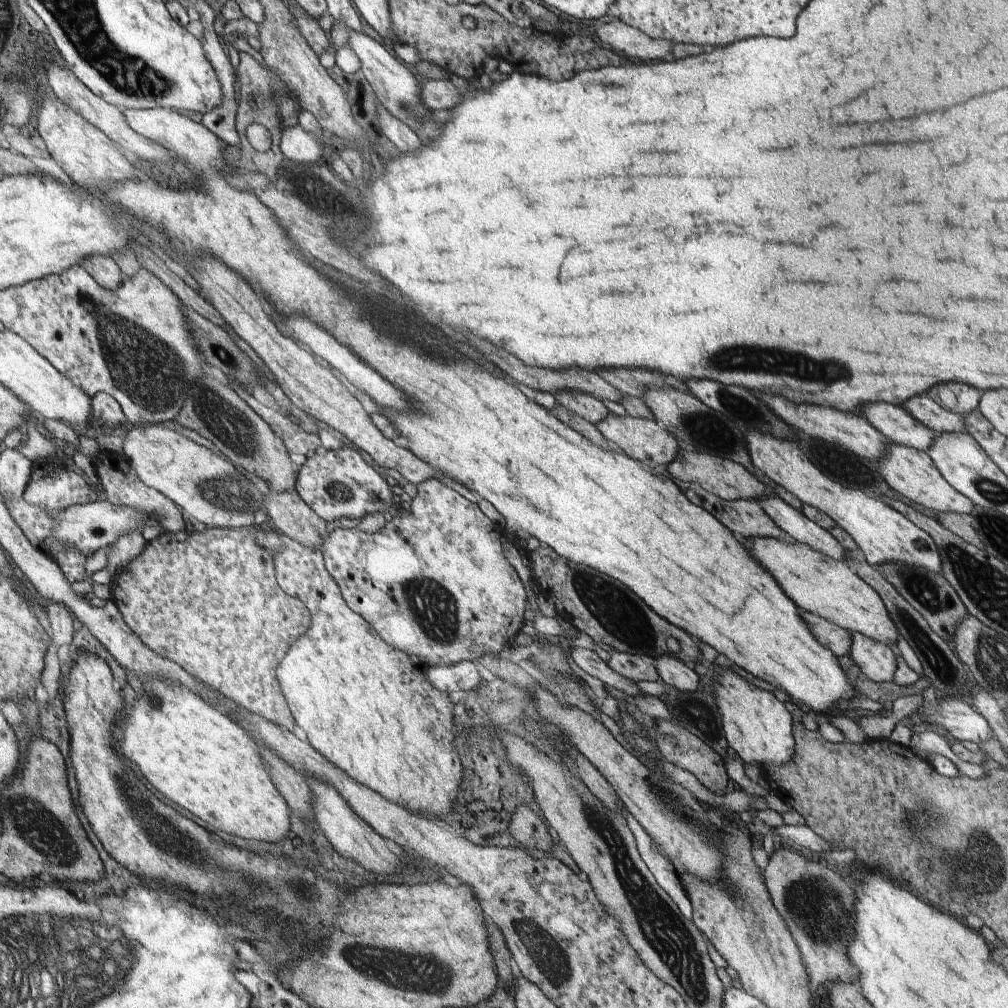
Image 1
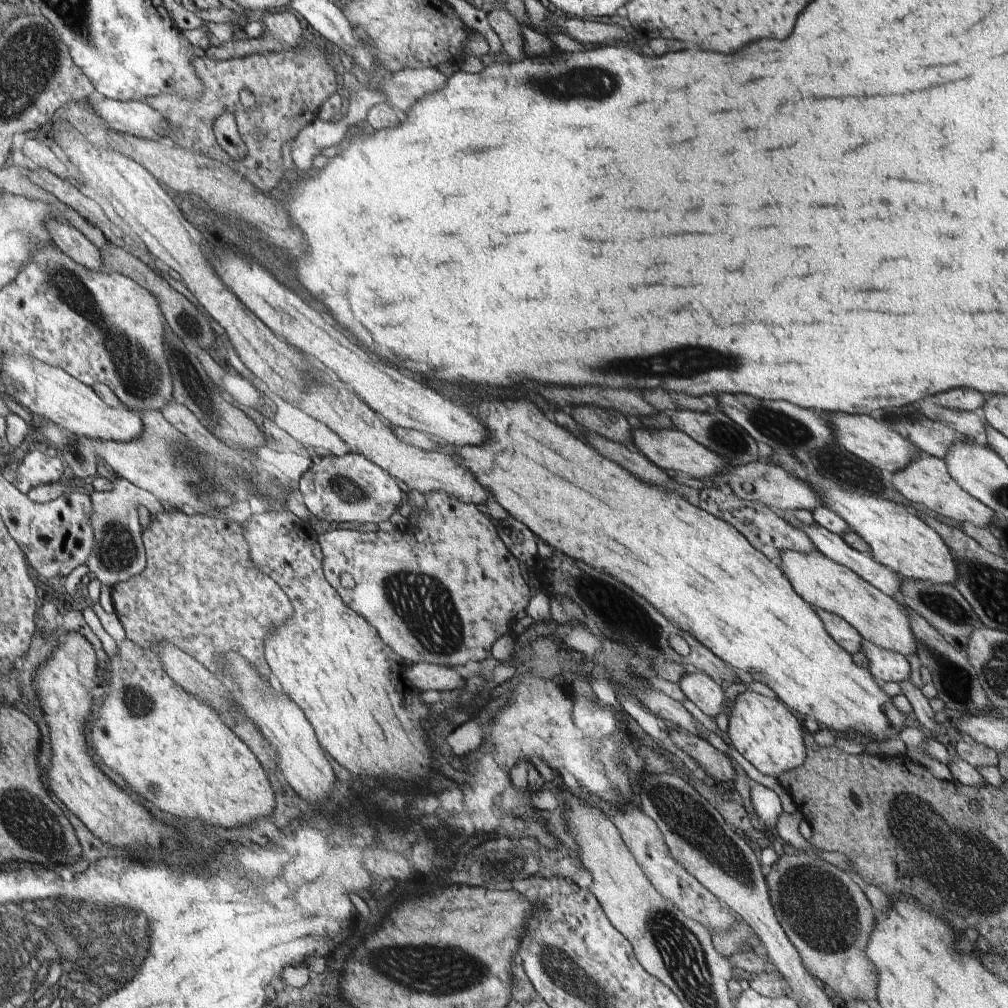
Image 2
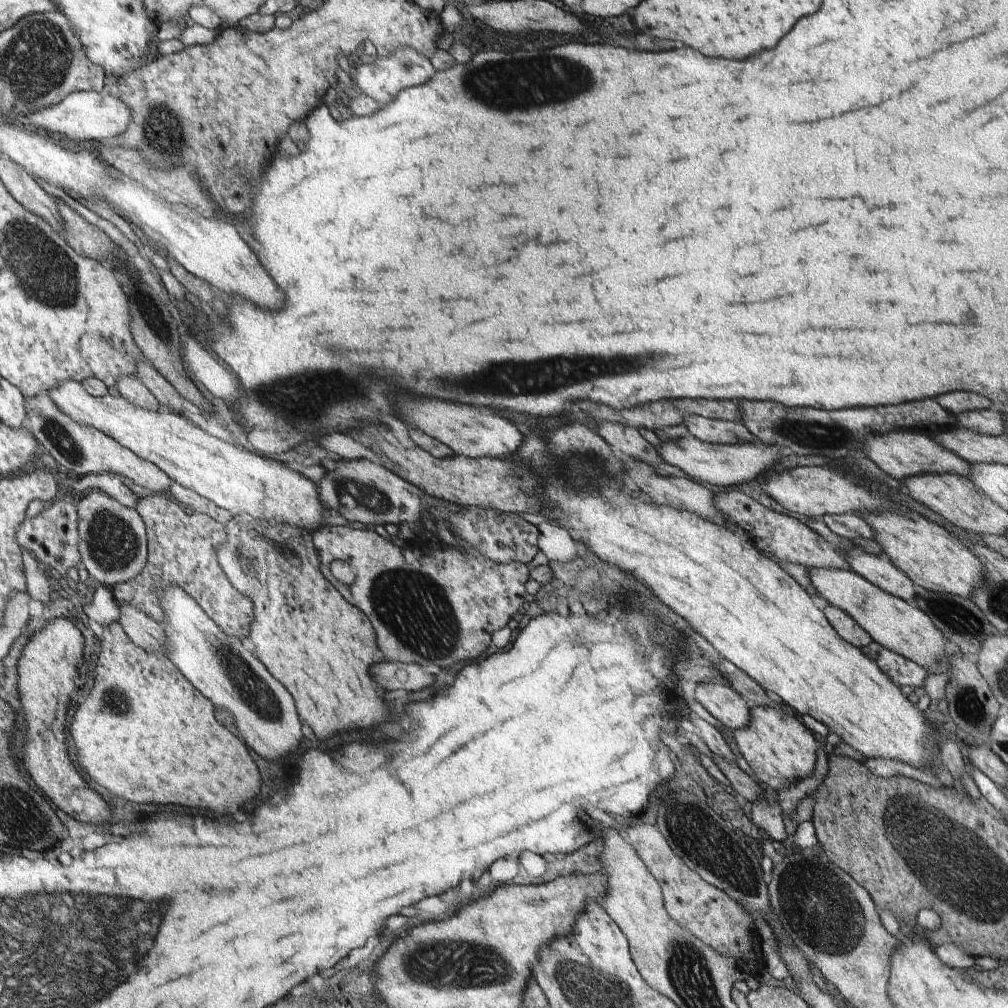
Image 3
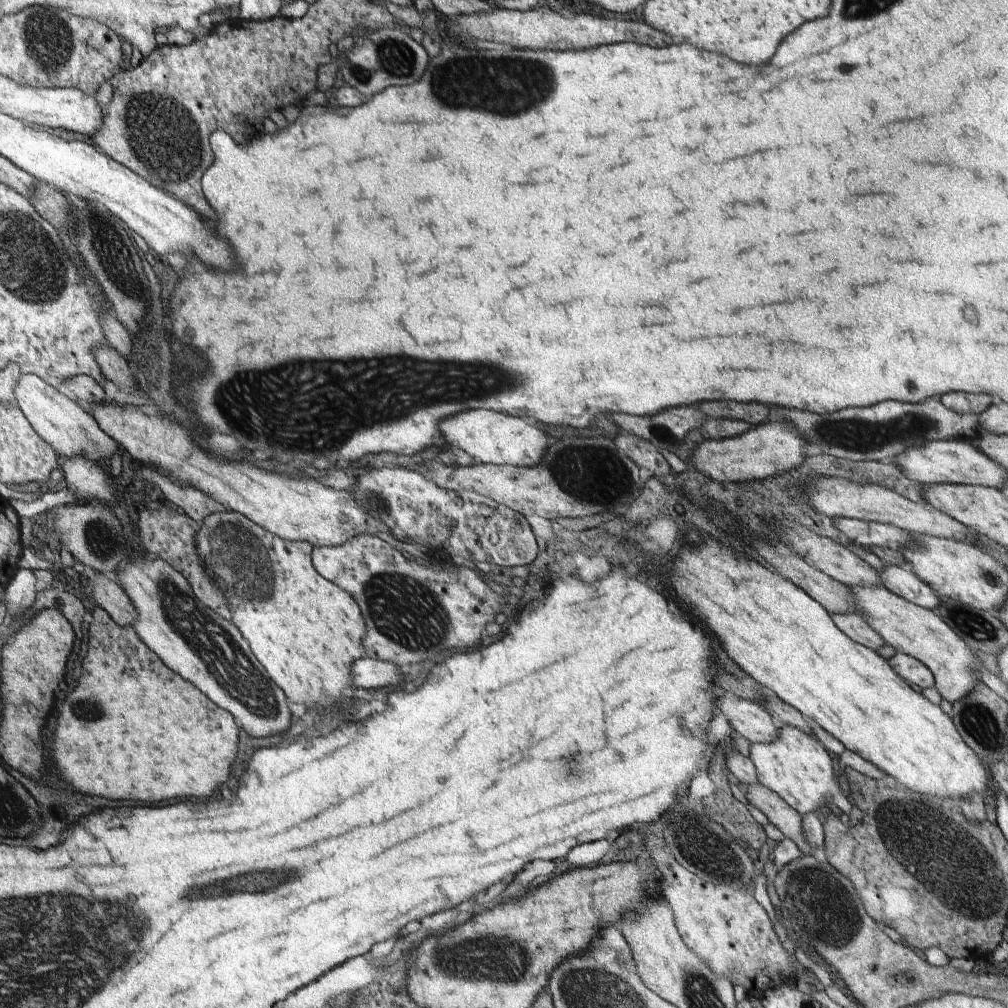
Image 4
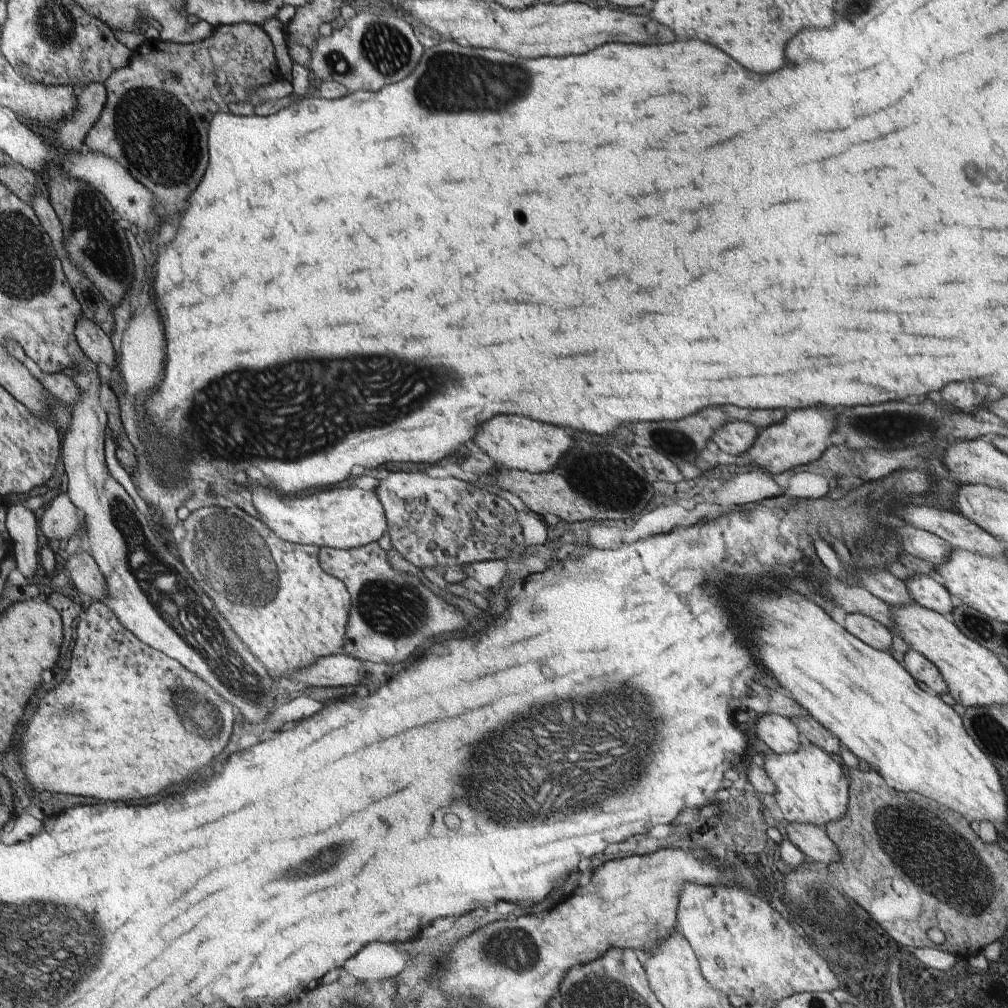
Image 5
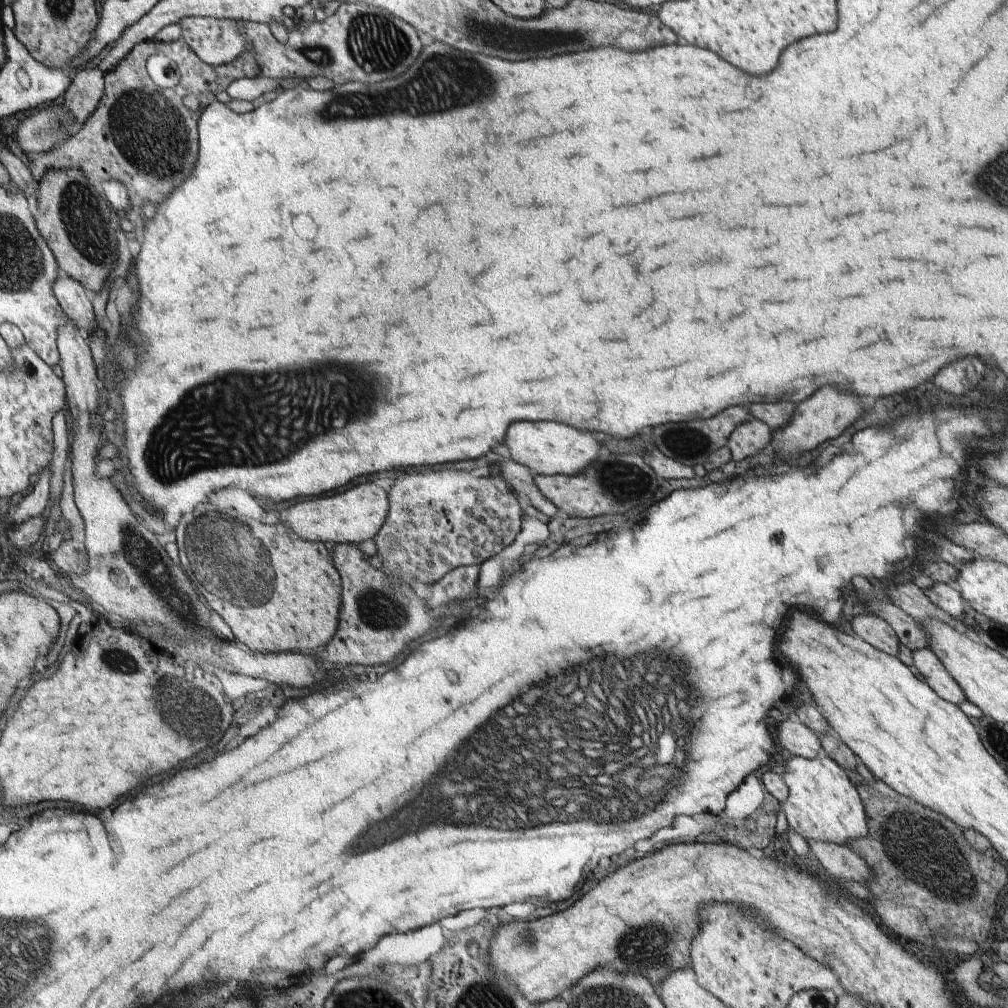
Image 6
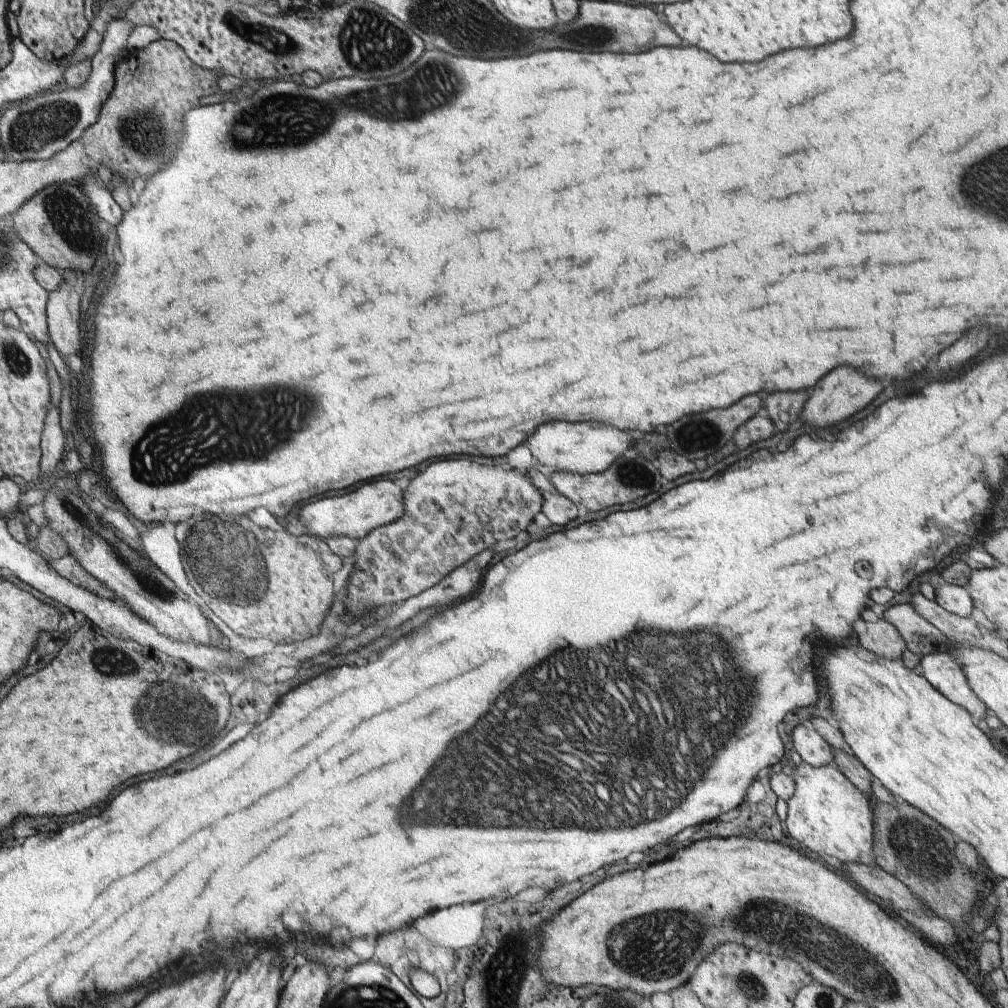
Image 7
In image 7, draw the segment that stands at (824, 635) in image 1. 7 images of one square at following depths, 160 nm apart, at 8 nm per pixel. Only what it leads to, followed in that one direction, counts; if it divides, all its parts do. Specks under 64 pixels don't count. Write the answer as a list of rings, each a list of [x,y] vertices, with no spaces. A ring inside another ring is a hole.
[[[885,619],[867,622],[866,632],[858,637],[860,644],[877,658],[902,661],[902,654],[907,649],[900,632]]]

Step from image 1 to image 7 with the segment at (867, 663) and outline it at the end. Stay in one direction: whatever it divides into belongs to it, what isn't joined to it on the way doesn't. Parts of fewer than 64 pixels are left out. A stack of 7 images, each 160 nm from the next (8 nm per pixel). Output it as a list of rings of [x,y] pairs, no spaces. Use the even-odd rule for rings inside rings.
[[[928,654],[921,658],[922,674],[945,698],[960,706],[979,721],[986,718],[989,709],[986,704],[972,692],[960,662],[956,662],[950,654]]]

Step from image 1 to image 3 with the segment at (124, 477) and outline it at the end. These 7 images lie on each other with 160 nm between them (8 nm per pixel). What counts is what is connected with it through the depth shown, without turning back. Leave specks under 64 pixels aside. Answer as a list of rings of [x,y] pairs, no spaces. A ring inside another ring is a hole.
[[[92,489],[81,495],[77,504],[79,516],[79,551],[90,582],[107,586],[131,581],[147,563],[147,534],[139,512],[124,506],[109,494]]]

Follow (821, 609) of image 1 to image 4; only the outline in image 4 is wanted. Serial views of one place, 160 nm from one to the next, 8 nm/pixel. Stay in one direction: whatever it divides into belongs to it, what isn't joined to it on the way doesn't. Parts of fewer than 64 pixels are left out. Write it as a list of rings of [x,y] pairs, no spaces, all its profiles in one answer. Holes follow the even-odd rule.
[[[850,586],[850,594],[856,604],[856,613],[884,638],[885,644],[920,660],[932,672],[935,687],[943,700],[958,702],[966,698],[976,688],[976,684],[982,682],[978,674],[984,666],[978,660],[976,651],[967,646],[933,610],[913,604],[883,586]]]

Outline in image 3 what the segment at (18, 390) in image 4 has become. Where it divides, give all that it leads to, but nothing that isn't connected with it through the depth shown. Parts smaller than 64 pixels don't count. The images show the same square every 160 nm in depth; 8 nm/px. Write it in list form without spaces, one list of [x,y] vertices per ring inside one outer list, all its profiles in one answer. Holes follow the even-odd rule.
[[[42,392],[34,398],[26,399],[25,411],[27,412],[27,423],[31,426],[32,432],[58,466],[67,468],[80,477],[100,473],[127,476],[136,484],[152,490],[153,493],[161,493],[164,490],[168,492],[172,478],[164,470],[148,459],[143,459],[128,447],[122,446],[116,442],[116,439],[105,435],[103,431],[68,418],[68,415],[59,411],[48,392]]]

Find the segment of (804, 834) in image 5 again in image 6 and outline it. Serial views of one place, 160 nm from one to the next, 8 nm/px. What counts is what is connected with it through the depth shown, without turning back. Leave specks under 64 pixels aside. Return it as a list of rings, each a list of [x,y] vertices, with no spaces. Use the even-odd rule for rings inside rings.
[[[808,840],[807,843],[812,855],[828,875],[859,883],[870,882],[874,878],[868,864],[847,846],[816,840]]]

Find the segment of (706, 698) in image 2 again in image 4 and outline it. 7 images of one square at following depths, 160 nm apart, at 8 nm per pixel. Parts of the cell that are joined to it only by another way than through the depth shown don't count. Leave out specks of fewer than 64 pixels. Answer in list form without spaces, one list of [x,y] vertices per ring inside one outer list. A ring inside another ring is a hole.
[[[721,697],[717,706],[730,723],[735,733],[739,733],[750,743],[776,742],[780,724],[756,702],[734,697]]]

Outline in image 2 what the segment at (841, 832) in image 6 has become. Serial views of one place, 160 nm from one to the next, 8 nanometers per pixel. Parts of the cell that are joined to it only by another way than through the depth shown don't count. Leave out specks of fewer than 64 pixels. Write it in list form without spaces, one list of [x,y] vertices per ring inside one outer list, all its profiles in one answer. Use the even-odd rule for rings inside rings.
[[[748,688],[740,693],[728,712],[728,731],[733,747],[760,772],[774,776],[803,764],[807,750],[801,717],[793,713],[782,701],[766,697]]]

